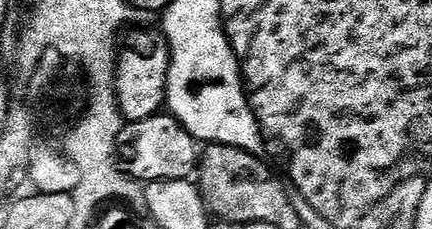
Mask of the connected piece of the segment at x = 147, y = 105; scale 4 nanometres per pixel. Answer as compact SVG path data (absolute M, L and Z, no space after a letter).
M160 30L132 31L124 36L116 52L113 77L117 107L121 111L122 120L130 123L158 114L166 106L169 89L169 40Z

